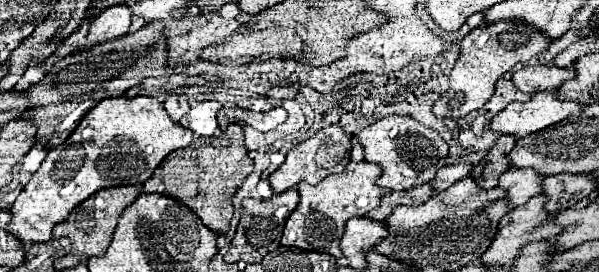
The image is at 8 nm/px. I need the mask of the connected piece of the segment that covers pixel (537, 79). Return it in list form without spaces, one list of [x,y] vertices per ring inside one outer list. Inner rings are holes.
[[[536,65],[526,67],[514,73],[514,85],[524,93],[540,93],[540,91],[556,91],[564,81],[574,79],[574,69],[562,69],[556,65]]]

